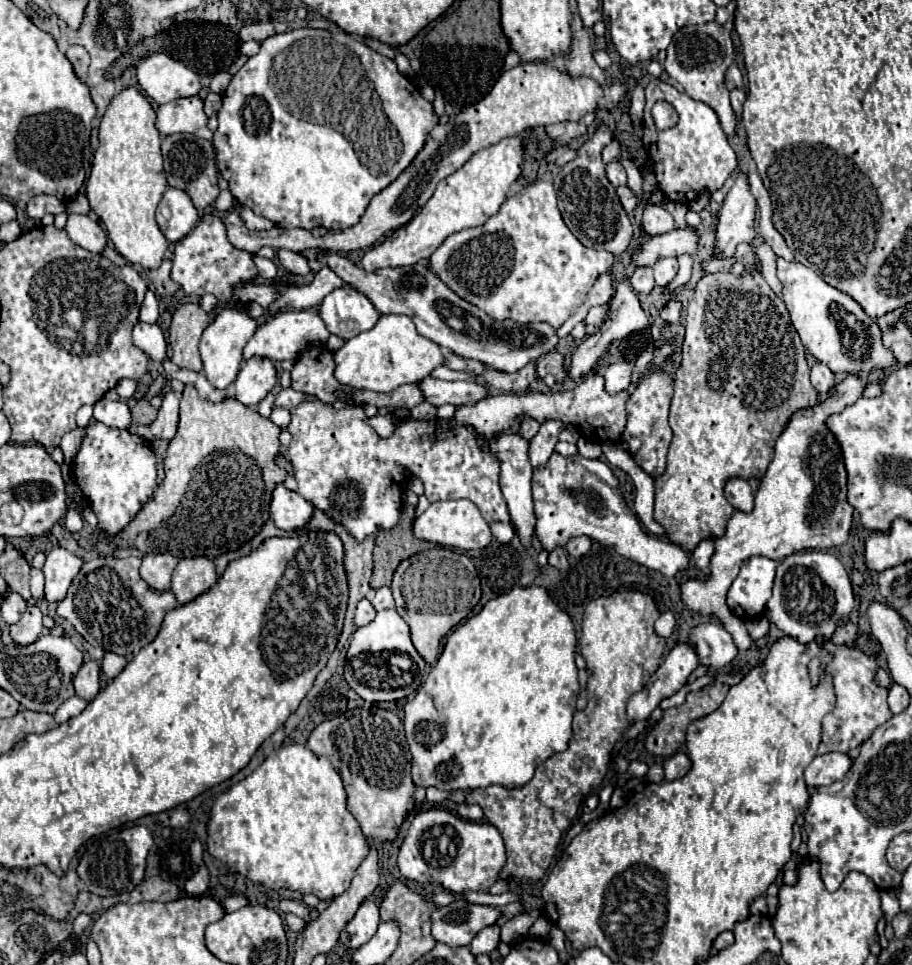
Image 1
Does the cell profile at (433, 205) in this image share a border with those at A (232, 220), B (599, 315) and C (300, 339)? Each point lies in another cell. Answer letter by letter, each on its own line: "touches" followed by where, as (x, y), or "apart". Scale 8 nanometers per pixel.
A: touches (436, 187)
B: apart
C: apart

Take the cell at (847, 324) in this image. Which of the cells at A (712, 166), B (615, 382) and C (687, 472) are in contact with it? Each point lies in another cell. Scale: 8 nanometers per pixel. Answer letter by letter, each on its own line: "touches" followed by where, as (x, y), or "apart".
A: apart
B: apart
C: touches (794, 326)

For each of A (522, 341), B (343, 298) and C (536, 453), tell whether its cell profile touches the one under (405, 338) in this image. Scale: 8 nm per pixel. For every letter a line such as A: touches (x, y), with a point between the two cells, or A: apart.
A: touches (416, 328)
B: touches (365, 330)
C: apart

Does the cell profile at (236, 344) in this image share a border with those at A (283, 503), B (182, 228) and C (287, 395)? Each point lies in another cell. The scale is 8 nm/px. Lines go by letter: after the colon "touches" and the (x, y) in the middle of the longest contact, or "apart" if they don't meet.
A: apart
B: apart
C: apart

